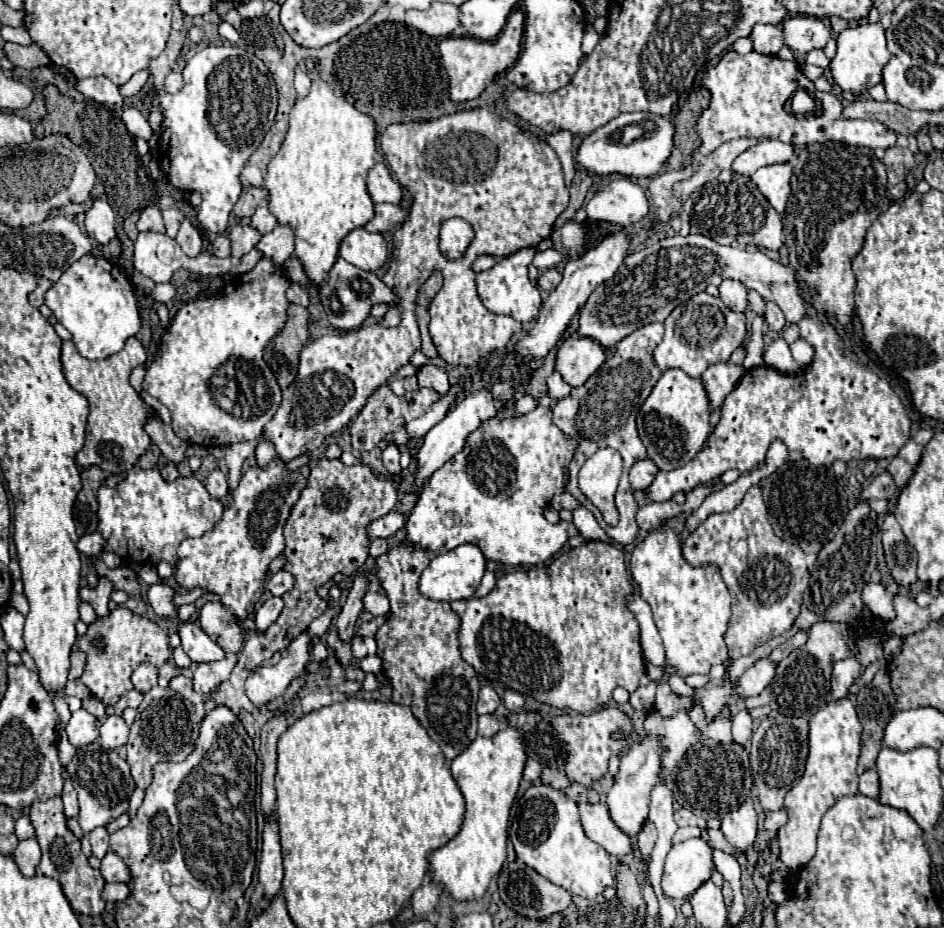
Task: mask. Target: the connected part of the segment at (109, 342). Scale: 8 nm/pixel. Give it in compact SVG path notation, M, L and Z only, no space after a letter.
M85 255L83 259L75 261L61 275L61 279L45 293L45 305L51 309L51 313L57 317L57 321L73 335L73 343L85 359L105 359L105 357L121 351L123 343L141 329L139 305L137 305L137 299L133 293L133 285L117 267L109 269L109 263L103 257Z

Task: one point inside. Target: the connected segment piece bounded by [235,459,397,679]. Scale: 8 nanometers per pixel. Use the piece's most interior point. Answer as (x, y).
(325, 534)

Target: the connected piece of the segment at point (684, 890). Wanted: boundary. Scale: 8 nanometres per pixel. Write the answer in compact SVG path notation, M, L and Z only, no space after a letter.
M687 839L673 845L665 859L665 873L661 877L663 893L671 899L691 897L703 879L713 871L713 849L703 839Z

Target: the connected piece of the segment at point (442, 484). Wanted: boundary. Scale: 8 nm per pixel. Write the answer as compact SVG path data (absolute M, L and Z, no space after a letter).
M539 405L527 415L499 419L499 415L483 421L473 433L467 435L465 447L449 459L423 487L423 495L417 499L407 523L403 545L423 549L431 555L441 555L455 549L461 543L477 545L485 559L503 565L537 565L553 557L569 537L577 535L573 523L549 523L543 509L553 499L553 489L565 489L569 473L565 471L573 459L577 441L565 435L555 423L549 407Z

